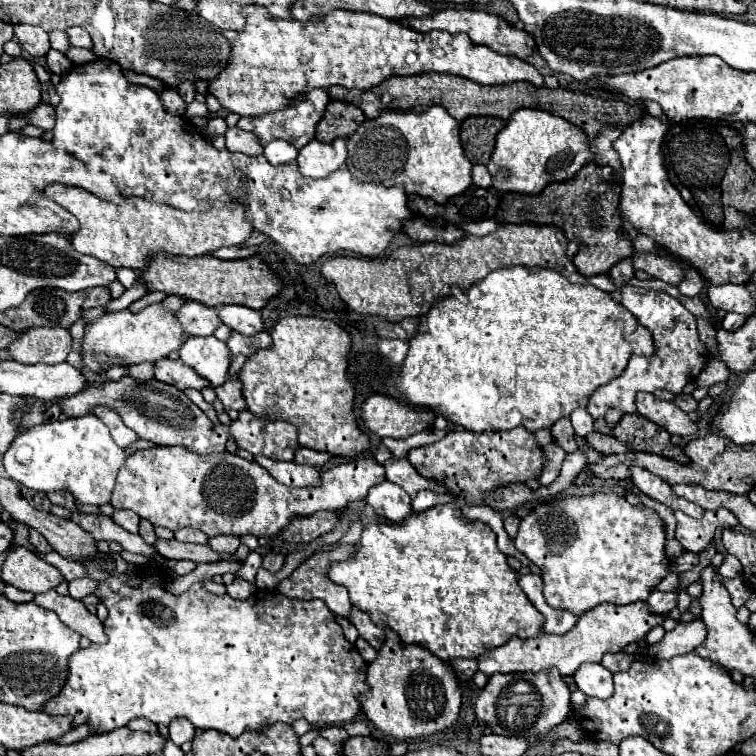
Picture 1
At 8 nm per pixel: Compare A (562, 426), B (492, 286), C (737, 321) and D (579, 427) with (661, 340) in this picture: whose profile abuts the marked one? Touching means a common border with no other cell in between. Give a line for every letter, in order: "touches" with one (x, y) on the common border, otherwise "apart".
A: apart
B: touches (631, 355)
C: apart
D: touches (589, 413)

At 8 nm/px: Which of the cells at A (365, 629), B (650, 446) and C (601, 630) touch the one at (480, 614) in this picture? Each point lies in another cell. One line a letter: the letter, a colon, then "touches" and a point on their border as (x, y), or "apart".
A: touches (369, 616)
B: apart
C: touches (508, 640)

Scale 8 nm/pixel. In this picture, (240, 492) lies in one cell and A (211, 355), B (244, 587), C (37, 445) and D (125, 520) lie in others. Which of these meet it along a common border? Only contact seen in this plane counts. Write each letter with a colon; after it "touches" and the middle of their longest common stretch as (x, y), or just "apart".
A: apart
B: apart
C: touches (116, 478)
D: touches (131, 510)

